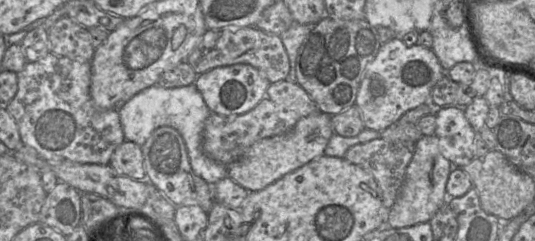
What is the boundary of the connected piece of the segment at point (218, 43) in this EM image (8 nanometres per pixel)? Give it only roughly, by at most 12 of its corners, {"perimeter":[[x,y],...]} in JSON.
{"perimeter":[[207,29],[186,61],[198,75],[249,64],[270,83],[290,68],[280,35]]}

